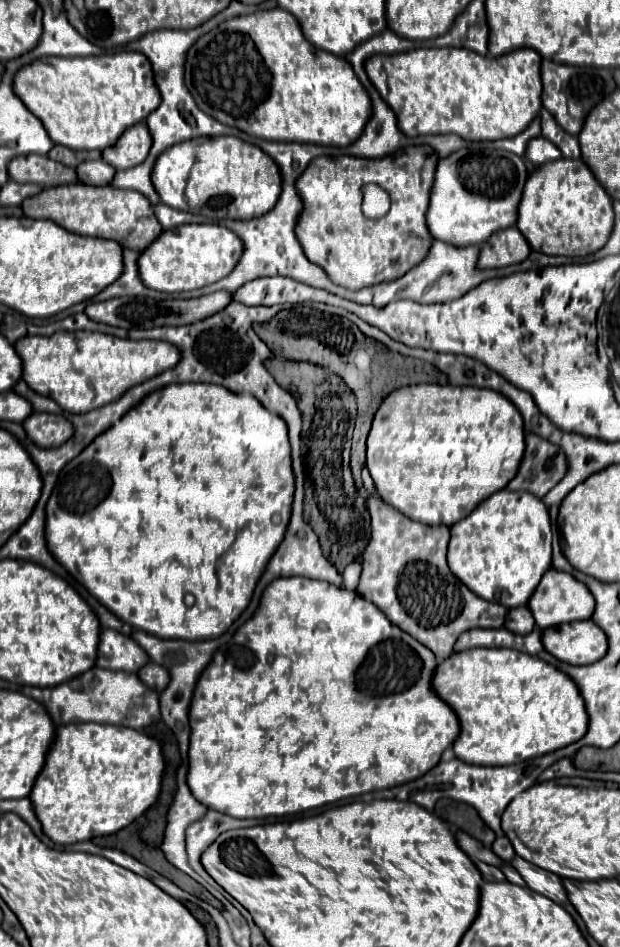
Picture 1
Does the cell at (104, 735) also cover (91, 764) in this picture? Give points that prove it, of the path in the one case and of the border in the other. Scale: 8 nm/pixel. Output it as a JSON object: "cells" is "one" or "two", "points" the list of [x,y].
{"cells":"one","points":[[103,754],[90,750],[90,764]]}

